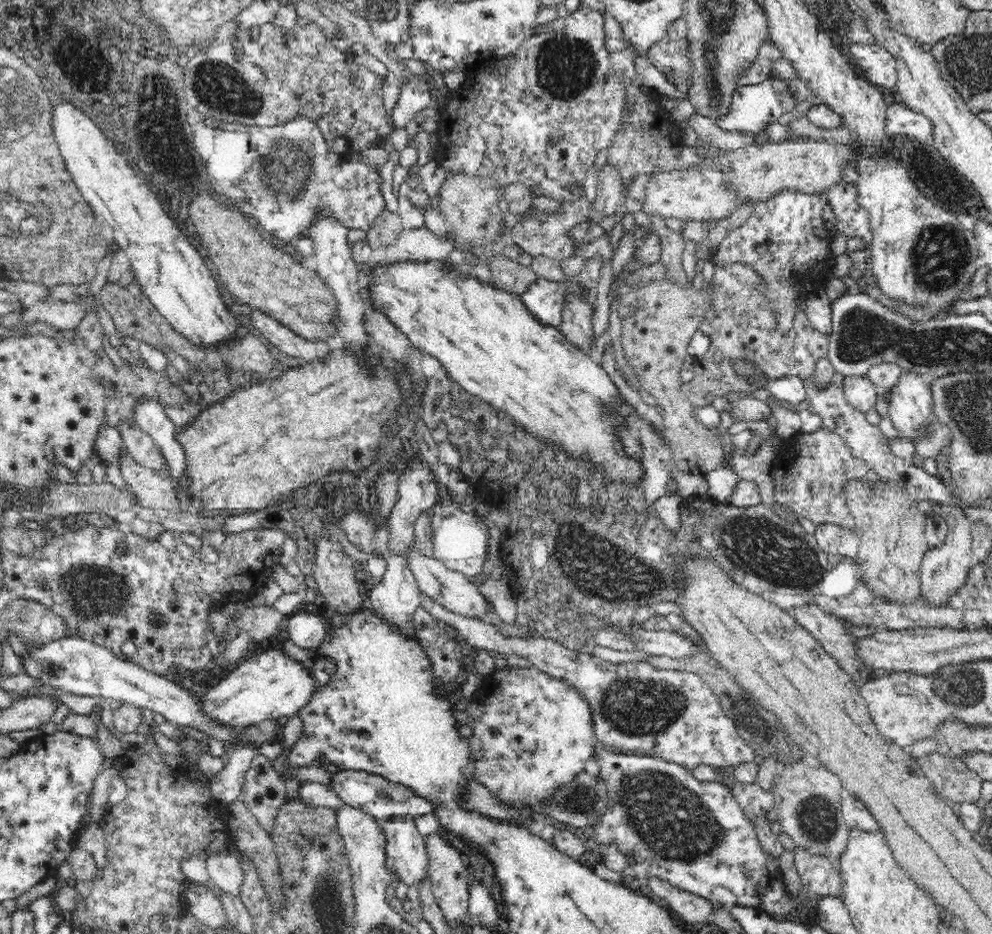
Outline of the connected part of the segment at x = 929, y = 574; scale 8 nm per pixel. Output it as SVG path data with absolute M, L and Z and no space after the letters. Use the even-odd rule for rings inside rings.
M956 507L947 510L949 526L946 540L937 547L929 548L922 558L922 598L925 606L942 608L947 606L956 594L958 588L964 587L967 572L975 563L971 543L971 522L964 517L964 513Z

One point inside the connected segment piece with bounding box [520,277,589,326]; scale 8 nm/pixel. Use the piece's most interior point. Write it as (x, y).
(546, 299)

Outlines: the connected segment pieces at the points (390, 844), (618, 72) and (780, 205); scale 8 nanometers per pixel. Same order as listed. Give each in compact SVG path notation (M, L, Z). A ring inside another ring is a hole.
M390 816L382 820L387 840L387 867L397 880L407 885L417 884L426 876L425 836L419 831L416 816Z
M628 49L618 50L617 52L608 52L610 59L611 72L614 77L618 77L625 85L625 106L623 109L620 132L614 136L612 144L614 144L614 152L610 150L610 164L617 174L621 176L620 200L624 203L626 194L625 183L628 180L635 179L642 174L659 174L662 172L682 172L683 169L690 169L696 164L699 165L702 160L694 149L684 145L683 132L669 112L664 116L658 116L658 94L659 92L646 86L636 74L636 60L632 57L632 53ZM622 142L626 142L624 154L620 154L622 150Z
M788 191L768 202L758 203L738 229L727 232L710 258L715 267L740 263L754 269L754 287L769 302L782 334L792 330L796 314L805 310L807 298L825 290L833 277L830 238L836 233L829 226L822 226L820 218L823 218L825 207L819 195Z

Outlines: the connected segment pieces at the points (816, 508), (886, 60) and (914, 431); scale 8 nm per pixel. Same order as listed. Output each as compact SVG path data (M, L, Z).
M826 426L811 433L798 432L790 437L784 448L774 457L770 470L777 503L795 511L800 517L808 518L815 526L832 524L848 532L853 532L855 526L854 517L846 500L847 486L850 483L880 486L883 481L881 476L875 470L868 468L862 459L854 458L842 437Z
M864 43L843 46L848 50L850 58L854 58L856 66L865 72L865 78L874 86L895 90L897 72L894 57L880 44Z
M904 373L900 382L891 390L891 400L888 406L893 426L900 437L906 437L914 444L931 439L933 424L936 422L935 404L932 385L922 380L918 373Z

